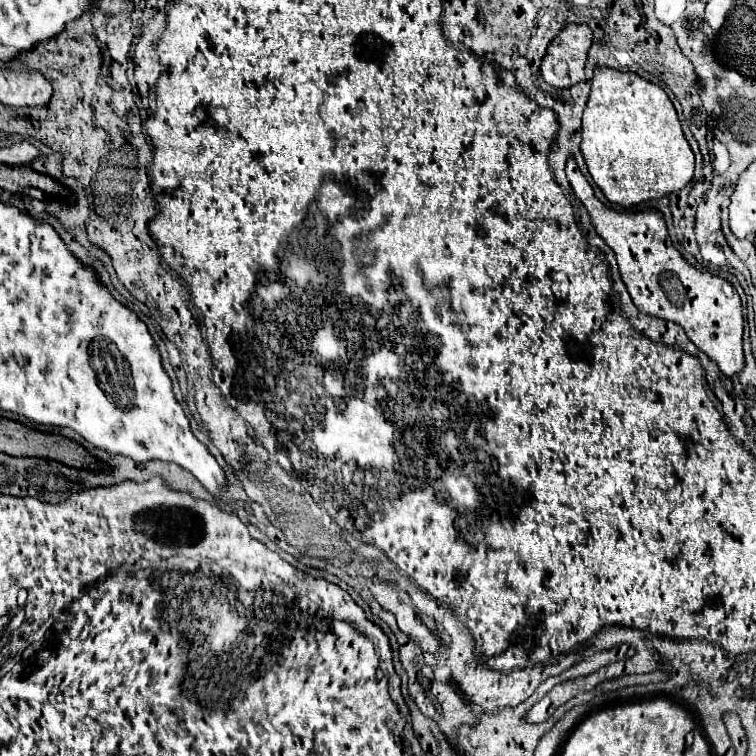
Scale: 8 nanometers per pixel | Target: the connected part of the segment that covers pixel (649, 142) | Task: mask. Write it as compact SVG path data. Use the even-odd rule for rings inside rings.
M596 67L592 77L592 91L582 117L582 155L596 185L604 191L606 199L632 207L642 201L660 199L674 191L684 189L694 177L694 153L682 133L678 113L670 97L654 83L638 77L630 71L618 71L612 67Z

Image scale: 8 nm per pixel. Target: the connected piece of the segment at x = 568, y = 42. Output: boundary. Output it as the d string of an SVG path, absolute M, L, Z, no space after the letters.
M566 25L548 45L540 63L542 79L552 87L572 87L584 79L584 65L592 45L592 31L588 25Z

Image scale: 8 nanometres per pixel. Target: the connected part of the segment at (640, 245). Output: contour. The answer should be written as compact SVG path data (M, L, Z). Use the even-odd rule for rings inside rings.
M568 157L566 175L576 197L588 209L588 215L598 235L616 253L620 275L638 311L678 323L686 331L690 341L700 351L704 351L712 361L718 363L724 375L732 377L740 373L744 367L742 307L736 289L728 285L728 281L722 277L698 271L674 249L660 211L646 209L638 211L636 215L618 215L614 209L598 201L594 189L590 187L586 177L578 171L574 157Z

